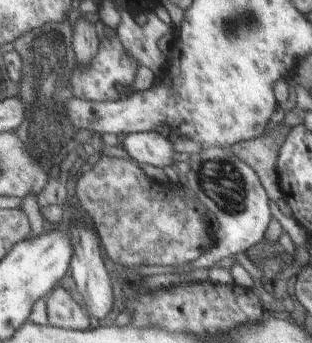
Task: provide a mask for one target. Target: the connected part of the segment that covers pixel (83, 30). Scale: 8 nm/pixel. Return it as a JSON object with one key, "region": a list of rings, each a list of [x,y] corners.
{"region":[[[86,16],[79,17],[72,29],[72,47],[78,65],[89,65],[99,51],[99,43],[94,22],[90,22]]]}

